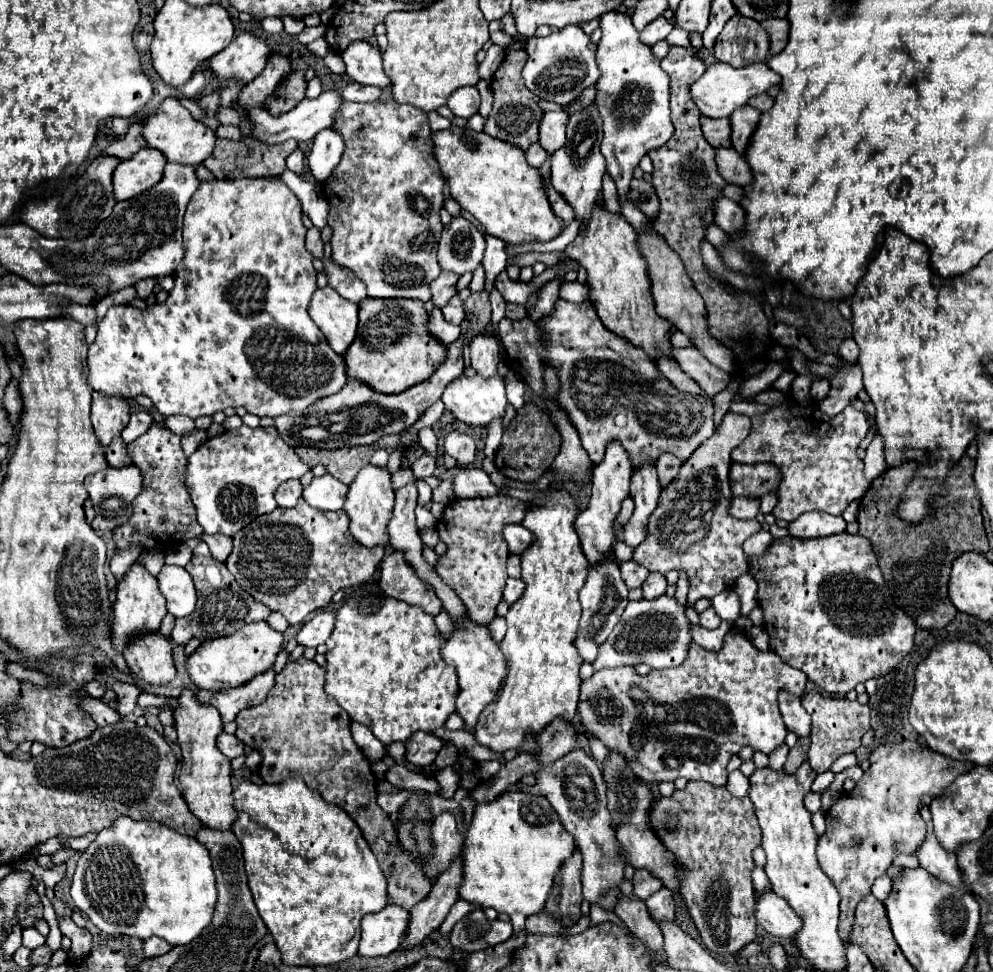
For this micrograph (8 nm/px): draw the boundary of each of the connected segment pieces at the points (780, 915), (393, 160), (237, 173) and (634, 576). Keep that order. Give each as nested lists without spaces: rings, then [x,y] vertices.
[[[774,892],[756,894],[756,920],[768,934],[776,938],[794,938],[798,928],[804,926],[802,916],[796,914]]]
[[[394,100],[370,104],[344,102],[336,114],[334,128],[344,136],[346,150],[322,188],[322,194],[330,202],[328,224],[334,230],[330,240],[332,258],[350,268],[368,286],[368,296],[416,298],[420,302],[428,302],[432,298],[430,284],[442,272],[436,260],[436,244],[444,228],[440,222],[444,180],[440,166],[436,164],[426,112],[412,108],[412,104],[398,104]]]
[[[242,136],[240,140],[226,140],[218,138],[216,148],[204,166],[214,174],[216,180],[230,180],[230,178],[244,178],[244,176],[280,176],[286,170],[286,158],[298,148],[298,142],[286,140],[282,144],[264,144],[254,136]]]
[[[632,560],[628,562],[620,562],[620,570],[622,570],[622,580],[626,582],[628,590],[634,590],[634,588],[642,588],[644,580],[648,578],[648,570]]]

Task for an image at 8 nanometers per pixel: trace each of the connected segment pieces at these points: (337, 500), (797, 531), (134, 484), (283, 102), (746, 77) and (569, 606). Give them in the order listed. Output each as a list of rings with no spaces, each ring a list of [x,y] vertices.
[[[324,474],[320,478],[314,478],[310,486],[304,488],[302,498],[320,510],[340,510],[344,506],[348,494],[348,486],[336,480],[330,474]]]
[[[806,512],[788,526],[788,532],[794,538],[820,538],[840,534],[844,530],[846,530],[844,518],[828,516],[826,512]]]
[[[130,464],[128,468],[112,468],[108,466],[106,470],[100,470],[96,474],[90,474],[84,480],[84,488],[90,494],[90,500],[96,508],[96,518],[92,522],[94,530],[114,530],[116,526],[124,524],[132,516],[132,500],[142,492],[142,472]]]
[[[294,70],[264,100],[262,108],[266,108],[272,116],[282,116],[284,112],[292,110],[306,96],[306,86],[308,86],[308,82],[304,76],[304,70]]]
[[[716,62],[704,72],[704,76],[700,80],[696,80],[692,84],[690,92],[692,92],[692,100],[696,102],[696,106],[700,108],[700,112],[704,116],[724,118],[724,116],[730,116],[736,108],[746,106],[752,96],[764,94],[764,92],[768,92],[768,88],[772,88],[776,84],[780,84],[780,76],[776,72],[772,72],[766,62],[756,62],[756,64],[744,66],[744,68],[732,68],[730,64]]]
[[[556,490],[550,496],[536,494],[532,504],[536,508],[532,508],[528,512],[528,516],[522,520],[522,526],[530,528],[530,532],[536,534],[534,544],[522,552],[522,580],[526,584],[526,590],[524,590],[522,598],[510,606],[510,610],[506,614],[508,632],[506,632],[504,640],[500,642],[500,648],[508,662],[508,676],[504,678],[496,700],[492,700],[484,708],[484,712],[480,714],[480,720],[474,728],[476,742],[482,746],[488,746],[498,756],[502,756],[506,750],[520,748],[524,744],[526,736],[542,732],[556,718],[572,722],[576,716],[578,688],[582,682],[580,666],[584,660],[580,660],[580,654],[576,654],[574,640],[576,640],[578,620],[580,620],[578,592],[586,580],[588,560],[580,548],[580,540],[574,530],[574,520],[576,520],[578,508],[566,490]]]

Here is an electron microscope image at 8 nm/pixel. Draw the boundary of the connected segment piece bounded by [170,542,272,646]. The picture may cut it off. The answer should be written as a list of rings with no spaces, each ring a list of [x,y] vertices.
[[[200,542],[194,548],[192,560],[186,564],[186,570],[194,580],[198,602],[196,602],[196,610],[190,616],[176,620],[176,626],[174,626],[170,638],[178,646],[186,646],[190,642],[190,638],[198,638],[200,642],[206,642],[216,636],[232,634],[232,632],[240,630],[242,626],[246,626],[250,622],[266,620],[272,614],[272,610],[268,606],[252,600],[252,596],[248,596],[248,592],[244,592],[236,584],[236,580],[232,580],[232,574],[228,572],[228,568],[222,562],[212,560],[212,554],[208,552],[208,546],[204,542]]]

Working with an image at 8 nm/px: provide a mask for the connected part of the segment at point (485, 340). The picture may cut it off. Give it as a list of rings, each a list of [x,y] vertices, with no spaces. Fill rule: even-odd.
[[[476,336],[476,340],[472,340],[470,366],[476,370],[476,374],[484,378],[494,376],[498,368],[498,358],[500,358],[500,350],[494,336]]]

